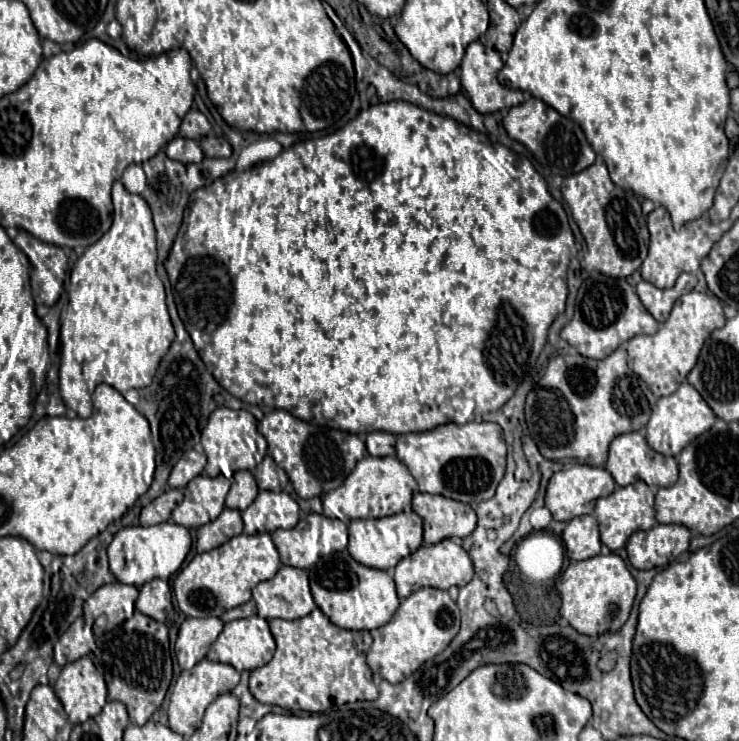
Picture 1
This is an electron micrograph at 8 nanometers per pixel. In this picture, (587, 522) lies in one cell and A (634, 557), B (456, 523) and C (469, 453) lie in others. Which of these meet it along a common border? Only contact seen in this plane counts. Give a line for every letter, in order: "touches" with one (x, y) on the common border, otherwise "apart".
A: apart
B: apart
C: apart

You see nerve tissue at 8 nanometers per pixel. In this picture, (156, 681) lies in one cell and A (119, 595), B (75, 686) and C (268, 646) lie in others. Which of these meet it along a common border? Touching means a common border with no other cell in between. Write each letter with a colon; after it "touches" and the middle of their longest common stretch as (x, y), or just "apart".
A: touches (118, 624)
B: touches (101, 674)
C: apart

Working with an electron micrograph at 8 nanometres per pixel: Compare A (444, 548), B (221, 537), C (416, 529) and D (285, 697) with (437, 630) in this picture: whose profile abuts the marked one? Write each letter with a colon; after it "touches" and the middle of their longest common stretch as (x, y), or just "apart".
A: touches (421, 588)
B: apart
C: apart
D: touches (366, 655)

